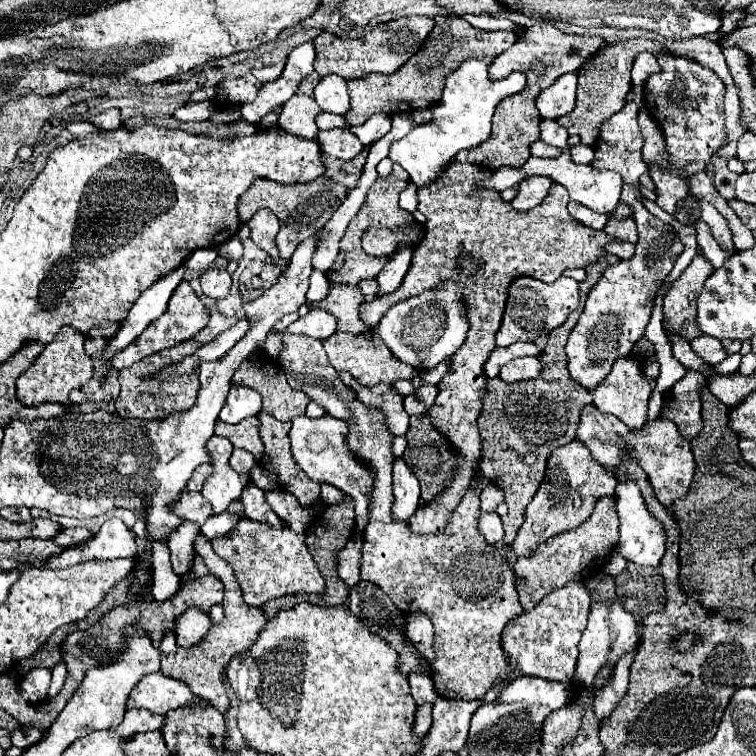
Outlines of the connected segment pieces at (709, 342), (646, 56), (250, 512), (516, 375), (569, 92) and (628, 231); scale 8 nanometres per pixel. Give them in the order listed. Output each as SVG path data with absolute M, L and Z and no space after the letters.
M701 335L691 341L693 351L709 365L717 365L727 357L727 351L721 345L721 339L715 339L711 335Z
M647 51L645 53L639 53L635 57L633 69L631 69L631 81L633 81L633 85L643 85L645 79L649 75L657 73L657 71L659 71L659 63L657 63L655 55L653 53L647 53Z
M253 483L245 485L245 489L241 493L241 501L245 505L245 517L255 519L255 521L267 521L273 527L281 527L283 525L283 521L279 519L279 515L265 501L263 491L259 487L255 487Z
M521 357L521 359L513 359L509 365L505 365L501 369L501 379L505 383L517 383L517 381L525 381L525 379L535 379L539 377L543 371L541 359L539 357Z
M565 73L537 97L537 109L543 119L559 119L573 111L577 91L577 73Z
M609 213L605 231L613 237L617 237L619 241L629 241L629 243L637 243L637 229L635 229L635 221L631 217L621 217L617 219L613 213Z

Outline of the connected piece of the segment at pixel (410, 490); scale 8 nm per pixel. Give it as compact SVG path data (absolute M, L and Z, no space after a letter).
M403 457L395 459L393 463L393 517L401 521L409 521L409 517L417 511L419 507L419 481L411 467L405 463Z

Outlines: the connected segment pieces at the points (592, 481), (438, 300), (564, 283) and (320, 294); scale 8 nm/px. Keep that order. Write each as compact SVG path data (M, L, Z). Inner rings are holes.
M577 439L565 447L555 449L547 461L547 475L539 491L527 505L525 523L521 525L515 541L511 543L513 553L521 553L521 557L531 557L535 553L535 547L545 543L547 539L579 527L593 513L595 501L601 497L613 497L615 487L617 477L611 471L597 467L597 463L589 459L589 451L585 451L585 447L577 443Z
M445 283L439 289L425 291L401 303L395 303L379 321L377 333L391 349L391 353L395 353L395 357L405 365L417 369L418 372L437 367L465 341L467 319L461 301L461 289Z
M521 275L509 285L509 297L503 315L503 335L497 333L497 345L507 347L517 341L535 341L551 329L565 323L567 315L579 305L579 283L569 277L559 277L555 283L543 283Z
M316 269L311 273L311 285L309 285L309 291L307 291L307 301L319 301L327 295L327 277Z

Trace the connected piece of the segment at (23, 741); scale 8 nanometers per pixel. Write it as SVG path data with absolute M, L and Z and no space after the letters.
M34 727L34 735L25 735L23 731L15 731L13 735L11 735L11 739L13 739L13 745L17 745L17 747L21 747L21 749L25 749L25 747L29 747L32 744L35 744L43 735L47 732L47 729L41 730L36 729Z

